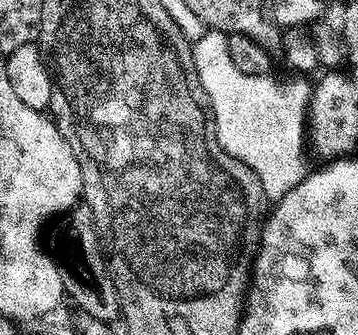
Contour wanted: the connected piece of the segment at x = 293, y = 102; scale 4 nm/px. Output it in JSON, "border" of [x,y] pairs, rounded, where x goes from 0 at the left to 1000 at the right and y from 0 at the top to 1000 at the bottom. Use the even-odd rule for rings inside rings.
{"border":[[[575,90],[567,107],[553,122],[536,131],[536,215],[539,215],[539,224],[547,230],[550,248],[559,254],[559,263],[561,263],[559,248],[564,248],[564,263],[570,272],[575,272],[578,293],[587,296],[589,325],[584,322],[584,331],[592,337],[592,394],[595,394],[595,403],[598,403],[598,394],[603,403],[609,403],[609,421],[603,418],[606,439],[623,442],[623,448],[628,448],[628,454],[634,454],[640,466],[645,466],[648,472],[659,472],[670,484],[682,484],[682,496],[693,496],[698,504],[709,510],[709,516],[715,519],[715,531],[726,531],[726,555],[732,558],[732,579],[735,579],[735,588],[740,588],[746,600],[774,603],[774,600],[788,597],[793,591],[793,579],[804,579],[804,567],[816,567],[860,519],[860,499],[855,501],[855,424],[860,427],[860,337],[866,331],[866,290],[869,290],[869,272],[872,272],[869,242],[863,245],[855,242],[855,239],[863,239],[855,233],[810,233],[821,239],[774,239],[774,233],[768,230],[771,224],[765,221],[751,221],[740,227],[729,227],[726,221],[682,221],[682,215],[673,212],[668,200],[656,194],[654,185],[648,185],[648,170],[640,161],[640,125],[634,119],[634,104],[623,96],[603,96],[595,90]]]}

